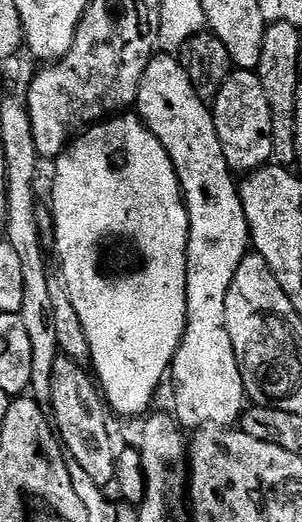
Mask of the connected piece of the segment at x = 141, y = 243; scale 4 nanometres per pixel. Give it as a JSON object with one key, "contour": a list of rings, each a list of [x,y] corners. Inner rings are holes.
{"contour":[[[118,115],[94,125],[88,130],[85,130],[72,143],[76,151],[73,151],[70,146],[68,147],[72,155],[67,151],[61,153],[56,161],[56,181],[54,183],[50,208],[54,214],[54,223],[56,225],[54,245],[55,247],[57,246],[56,251],[62,263],[62,273],[70,297],[70,303],[76,311],[81,325],[84,327],[82,328],[82,334],[89,343],[90,363],[91,366],[94,365],[96,369],[94,373],[98,381],[100,377],[107,404],[149,403],[152,405],[156,399],[154,396],[156,389],[159,387],[163,377],[165,379],[167,376],[171,368],[173,357],[180,347],[181,338],[184,336],[188,320],[189,215],[188,208],[184,206],[184,196],[177,170],[174,168],[171,157],[165,147],[159,142],[153,132],[148,130],[143,124],[140,124],[137,116],[128,116],[129,115]],[[108,231],[124,231],[124,235],[128,235],[128,239],[132,239],[132,243],[136,243],[136,247],[140,247],[140,251],[144,251],[144,271],[136,271],[136,275],[128,275],[128,279],[104,279],[104,275],[100,275],[100,267],[96,267],[96,243],[100,243],[100,239],[104,239],[104,235],[108,235]]]}

